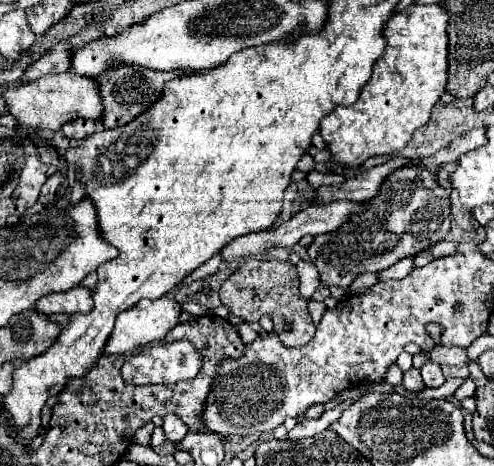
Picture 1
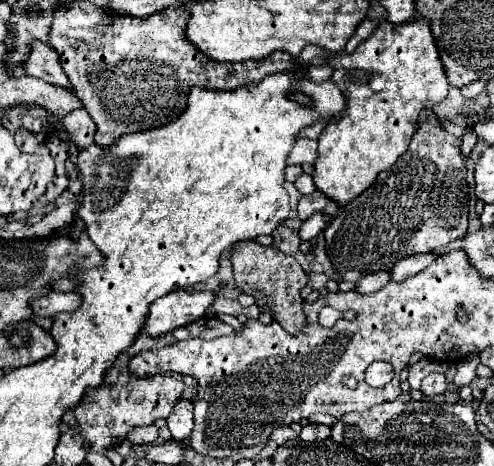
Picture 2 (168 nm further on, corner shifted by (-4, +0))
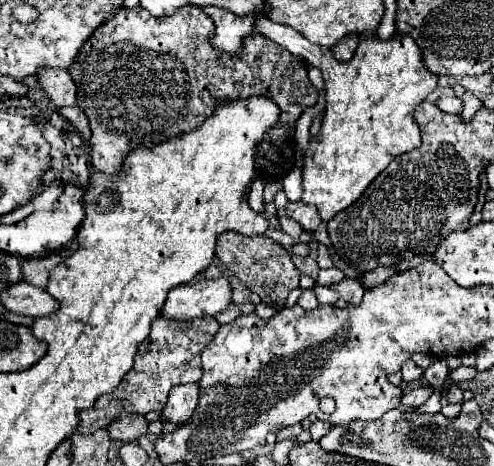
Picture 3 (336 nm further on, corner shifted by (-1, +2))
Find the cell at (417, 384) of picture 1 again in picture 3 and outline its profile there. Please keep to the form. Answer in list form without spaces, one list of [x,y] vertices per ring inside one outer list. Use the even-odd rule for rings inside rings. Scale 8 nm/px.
[[[407,360],[407,362],[403,364],[403,368],[401,368],[401,374],[403,374],[403,382],[409,384],[409,382],[415,382],[415,380],[421,380],[423,374],[425,374],[425,370],[419,368],[415,362]]]

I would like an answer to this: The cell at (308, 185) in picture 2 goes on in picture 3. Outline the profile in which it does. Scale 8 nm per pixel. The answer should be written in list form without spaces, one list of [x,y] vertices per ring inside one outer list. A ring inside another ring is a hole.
[[[293,168],[285,180],[283,180],[283,190],[287,194],[289,200],[301,200],[301,194],[303,194],[303,178],[301,178],[301,168]]]

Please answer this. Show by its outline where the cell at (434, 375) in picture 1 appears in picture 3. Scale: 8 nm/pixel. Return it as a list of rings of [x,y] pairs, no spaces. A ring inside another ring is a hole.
[[[419,386],[419,388],[413,388],[411,392],[403,394],[403,400],[401,400],[401,406],[411,406],[411,408],[419,408],[423,406],[429,396],[433,394],[433,388],[431,386]]]

